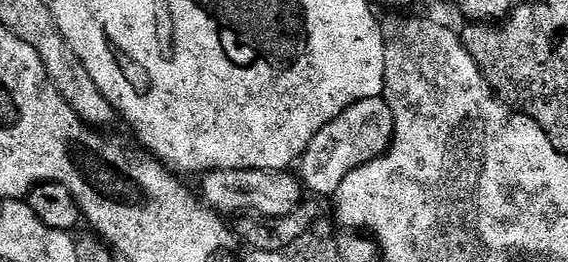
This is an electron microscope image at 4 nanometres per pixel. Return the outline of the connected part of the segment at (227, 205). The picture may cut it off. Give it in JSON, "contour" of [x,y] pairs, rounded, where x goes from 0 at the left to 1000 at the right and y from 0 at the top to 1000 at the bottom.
{"contour":[[[380,645],[357,664],[354,691],[359,695],[349,718],[349,737],[375,813],[401,836],[417,821],[449,821],[460,836],[502,828],[525,794],[532,763],[530,695],[511,664],[484,645]]]}

